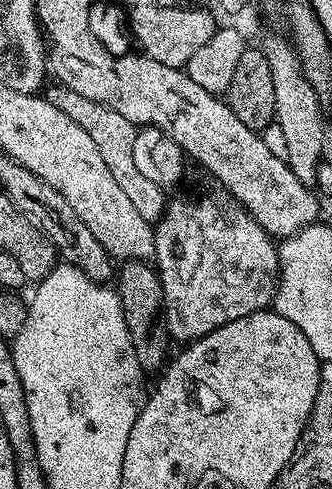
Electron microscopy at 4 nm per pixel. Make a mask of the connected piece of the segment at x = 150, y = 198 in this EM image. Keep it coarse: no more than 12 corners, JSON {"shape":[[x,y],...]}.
{"shape":[[54,84],[44,97],[92,136],[108,172],[146,222],[167,191],[136,169],[136,127],[120,112]]}

